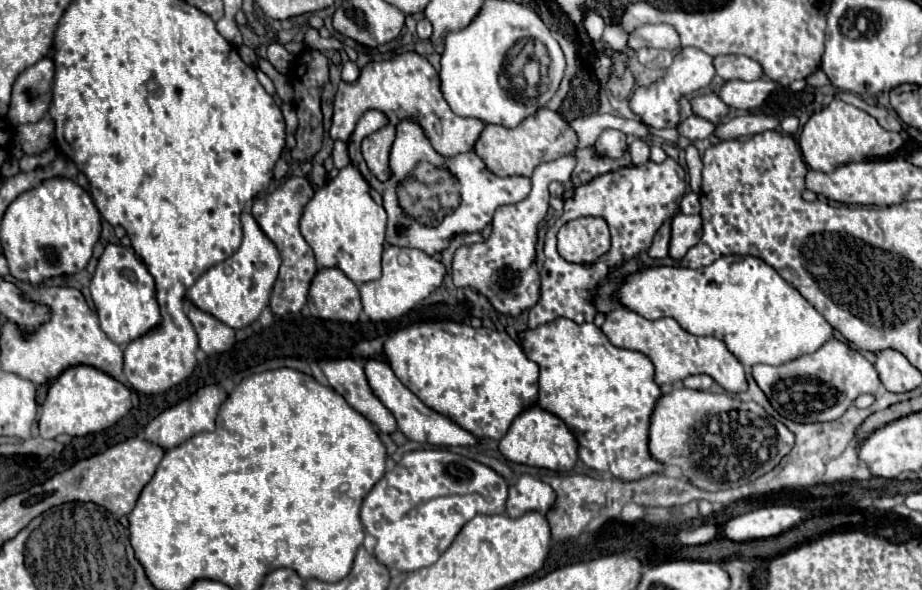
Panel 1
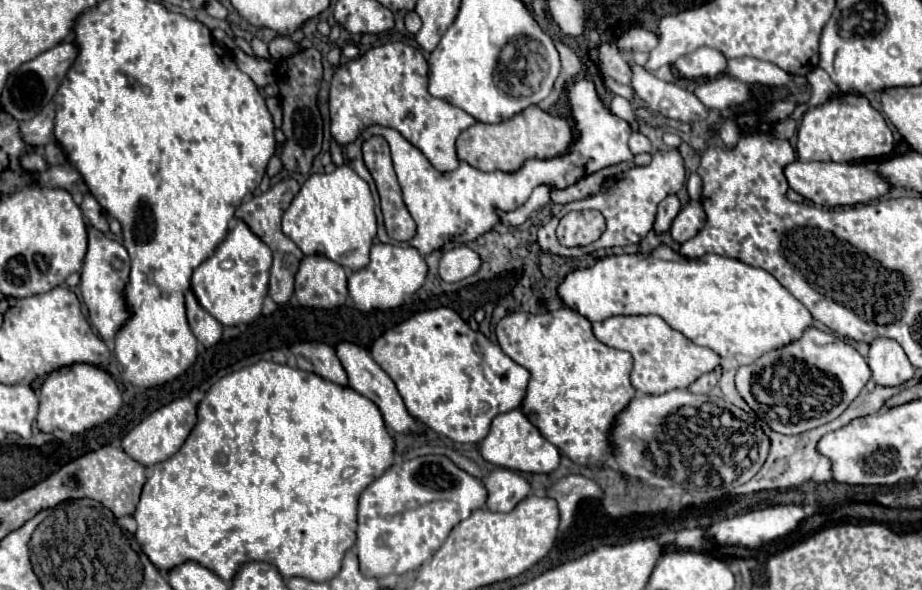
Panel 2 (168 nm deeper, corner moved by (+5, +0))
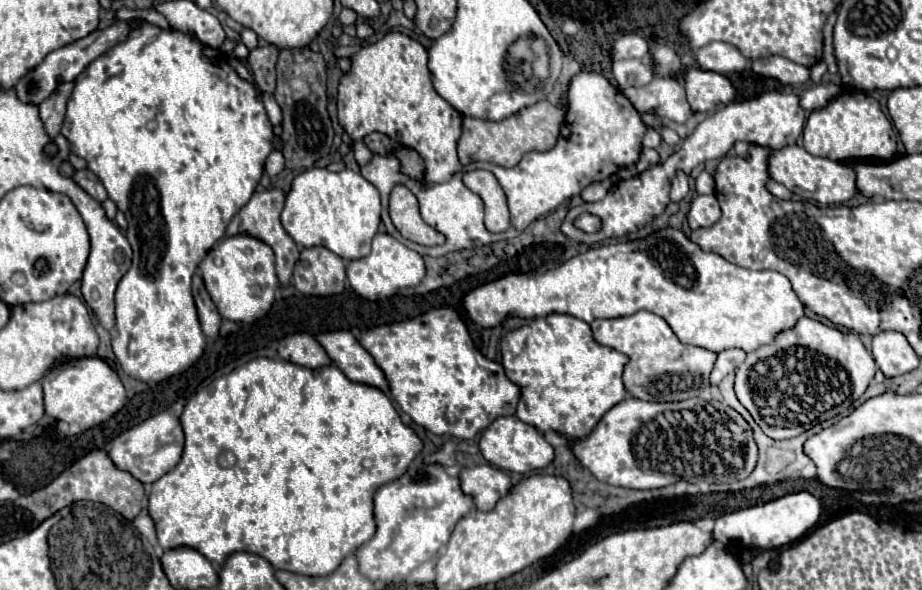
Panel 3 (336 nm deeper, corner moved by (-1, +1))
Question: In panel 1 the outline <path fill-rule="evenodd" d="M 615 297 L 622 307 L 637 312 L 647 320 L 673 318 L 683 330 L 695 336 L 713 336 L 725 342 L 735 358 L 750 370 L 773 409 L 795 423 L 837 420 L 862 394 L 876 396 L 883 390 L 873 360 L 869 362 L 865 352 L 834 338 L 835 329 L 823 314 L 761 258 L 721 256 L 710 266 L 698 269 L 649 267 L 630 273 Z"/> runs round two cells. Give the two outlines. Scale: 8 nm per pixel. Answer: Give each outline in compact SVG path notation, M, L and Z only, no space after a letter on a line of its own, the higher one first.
M721 256L710 266L691 269L683 267L649 267L647 270L630 273L615 294L622 307L637 312L647 320L673 318L679 326L695 336L713 336L725 342L730 352L747 369L757 364L779 366L806 354L819 350L831 340L835 329L823 314L806 298L788 284L775 268L755 256Z
M832 338L812 354L779 366L757 364L750 372L773 409L783 418L795 423L828 422L843 416L862 394L876 396L883 390L873 360L869 362L865 356L869 357L852 344Z

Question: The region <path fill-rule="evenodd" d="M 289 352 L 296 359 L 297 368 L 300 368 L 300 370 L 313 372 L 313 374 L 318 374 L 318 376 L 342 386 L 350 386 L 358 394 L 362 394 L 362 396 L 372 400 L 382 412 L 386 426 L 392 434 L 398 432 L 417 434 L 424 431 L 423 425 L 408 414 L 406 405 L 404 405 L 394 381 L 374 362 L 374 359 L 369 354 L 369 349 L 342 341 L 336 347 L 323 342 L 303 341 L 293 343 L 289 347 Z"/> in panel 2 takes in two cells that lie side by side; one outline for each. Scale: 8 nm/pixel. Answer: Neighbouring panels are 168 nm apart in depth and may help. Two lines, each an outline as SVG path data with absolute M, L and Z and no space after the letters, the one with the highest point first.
M303 341L293 343L289 352L296 359L297 368L300 370L313 372L342 386L348 385L348 377L334 347L323 342Z
M341 341L334 347L334 350L348 377L347 386L353 388L358 394L366 396L366 398L369 398L369 400L372 400L372 402L378 406L380 412L382 412L386 426L392 434L398 432L417 434L424 431L423 425L419 424L417 420L414 420L414 418L408 414L406 405L404 405L394 381L374 362L374 359L372 359L372 356L369 354L369 349L364 349L357 344Z

